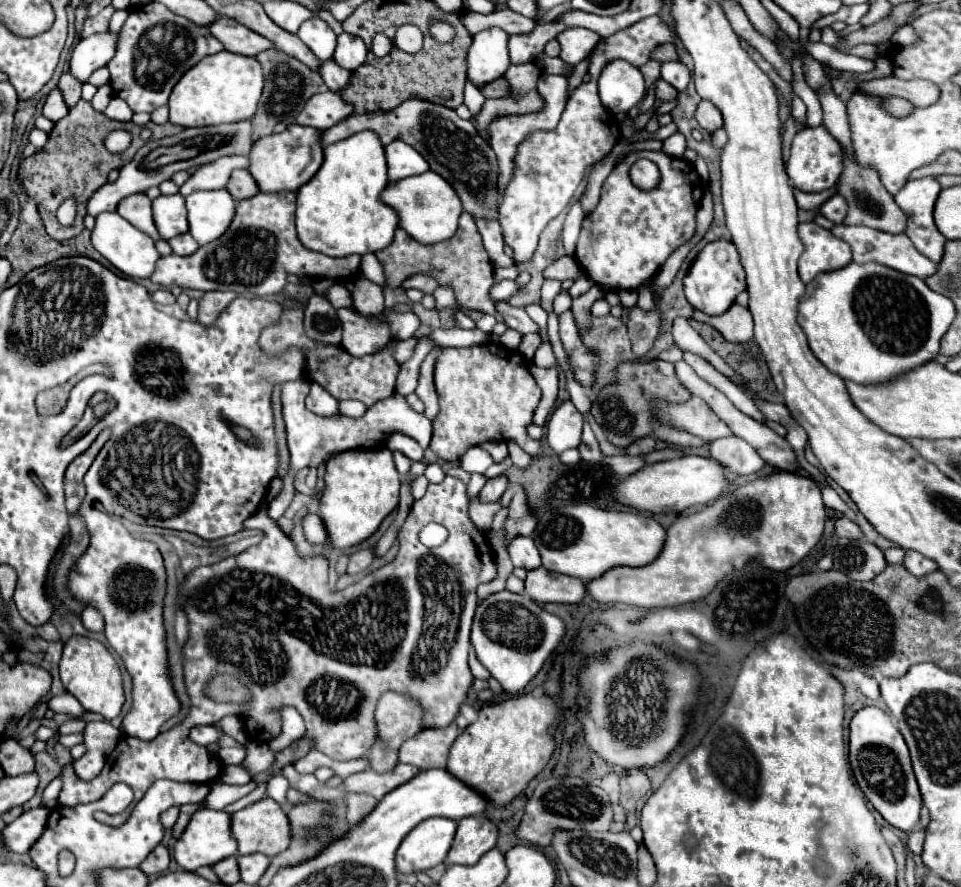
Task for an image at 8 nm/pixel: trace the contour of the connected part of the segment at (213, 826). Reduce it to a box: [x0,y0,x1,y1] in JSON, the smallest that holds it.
[173,809,237,871]

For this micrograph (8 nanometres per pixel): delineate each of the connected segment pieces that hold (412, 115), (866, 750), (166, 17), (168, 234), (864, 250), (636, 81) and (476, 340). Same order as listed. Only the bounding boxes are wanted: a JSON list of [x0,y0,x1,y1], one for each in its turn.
[[321,99,499,219],[849,707,921,831],[107,1,223,113],[153,193,189,241],[831,225,937,279],[599,59,645,113],[431,327,491,347]]

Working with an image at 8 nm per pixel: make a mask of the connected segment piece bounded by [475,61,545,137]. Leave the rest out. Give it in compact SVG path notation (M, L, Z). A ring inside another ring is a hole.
M535 61L511 65L503 79L513 89L509 97L503 99L487 99L475 117L475 125L481 135L489 135L489 125L497 117L505 115L525 115L525 113L539 113L543 109L543 97L537 91L537 81L543 75L543 69L537 67Z

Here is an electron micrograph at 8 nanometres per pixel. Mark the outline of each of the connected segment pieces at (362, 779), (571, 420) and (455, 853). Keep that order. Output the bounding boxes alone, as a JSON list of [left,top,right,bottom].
[[343,763,419,799],[547,401,583,455],[445,817,497,865]]

